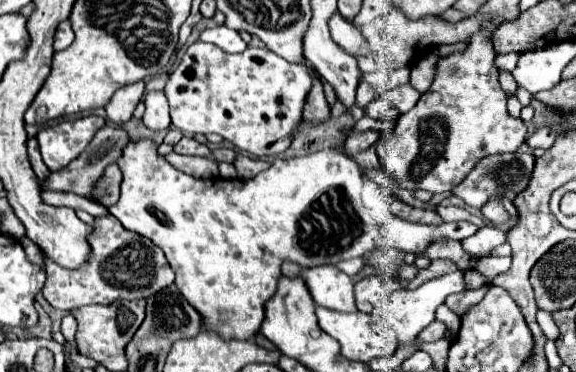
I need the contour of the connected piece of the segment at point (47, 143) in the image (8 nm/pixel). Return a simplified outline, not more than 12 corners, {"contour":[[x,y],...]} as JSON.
{"contour":[[89,115],[37,133],[51,171],[69,165],[105,125]]}

